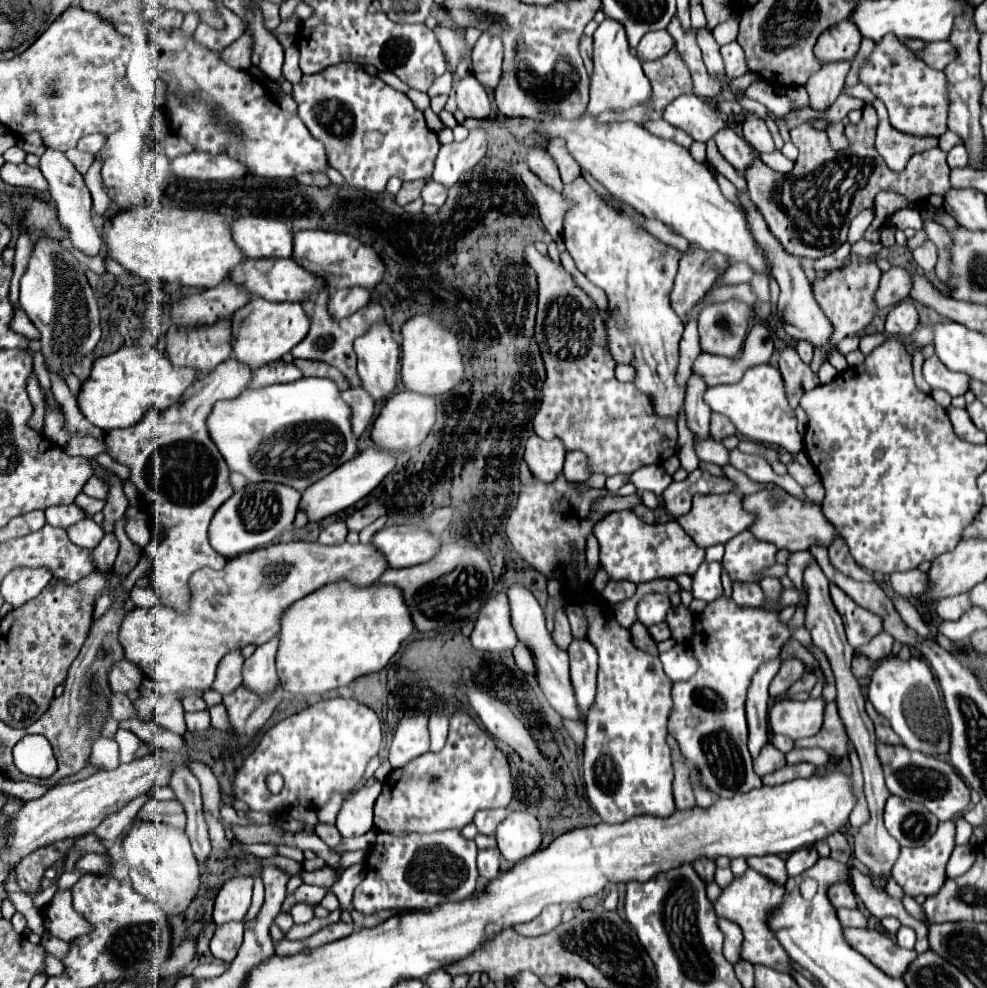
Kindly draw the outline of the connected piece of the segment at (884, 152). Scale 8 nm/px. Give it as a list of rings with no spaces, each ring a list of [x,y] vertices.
[[[875,100],[873,106],[877,110],[879,120],[875,144],[877,144],[877,152],[883,156],[889,170],[901,172],[903,168],[895,168],[895,162],[905,164],[913,154],[919,154],[937,146],[937,140],[933,138],[917,138],[895,130],[889,124],[889,120],[885,120],[885,104],[881,104],[881,100]]]

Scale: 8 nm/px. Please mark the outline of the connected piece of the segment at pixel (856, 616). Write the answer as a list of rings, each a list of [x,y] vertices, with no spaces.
[[[831,584],[829,590],[831,590],[833,604],[835,604],[837,612],[843,618],[847,640],[849,640],[849,644],[853,648],[859,648],[859,646],[867,644],[875,634],[881,632],[881,618],[877,614],[873,614],[873,612],[857,606],[835,584]]]

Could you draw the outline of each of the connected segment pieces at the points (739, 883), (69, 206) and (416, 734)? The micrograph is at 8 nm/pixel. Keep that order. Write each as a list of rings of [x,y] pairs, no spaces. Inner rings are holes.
[[[747,870],[743,878],[735,878],[727,888],[723,888],[719,900],[715,902],[715,912],[719,918],[727,918],[743,930],[743,944],[741,944],[741,958],[749,960],[751,964],[763,964],[767,968],[773,968],[777,972],[789,972],[793,960],[787,956],[783,946],[779,944],[775,932],[767,924],[767,916],[781,906],[785,888],[779,884],[773,884],[771,880],[765,880],[765,876]]]
[[[45,150],[45,154],[41,156],[41,172],[51,186],[51,196],[57,204],[59,222],[69,232],[71,246],[77,248],[79,252],[83,252],[85,256],[99,256],[101,254],[101,238],[99,238],[99,232],[93,224],[91,194],[83,182],[83,176],[75,170],[73,164],[69,164],[67,156],[57,150]]]
[[[419,714],[411,718],[403,718],[397,724],[391,750],[389,750],[389,762],[393,768],[403,768],[409,760],[429,752],[429,718]]]

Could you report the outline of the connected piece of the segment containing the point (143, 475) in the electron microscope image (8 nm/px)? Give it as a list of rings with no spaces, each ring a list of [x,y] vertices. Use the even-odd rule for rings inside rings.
[[[229,358],[209,372],[209,376],[199,376],[171,408],[161,414],[151,408],[133,428],[113,429],[105,434],[107,454],[115,462],[127,466],[129,480],[135,484],[137,492],[151,506],[159,506],[159,520],[165,530],[165,556],[159,568],[153,566],[149,580],[161,604],[179,612],[187,610],[189,588],[185,588],[185,584],[189,576],[203,566],[221,570],[227,564],[227,558],[211,548],[207,528],[217,508],[233,496],[229,482],[231,472],[209,440],[205,418],[217,400],[239,396],[249,384],[249,374],[251,370]]]

